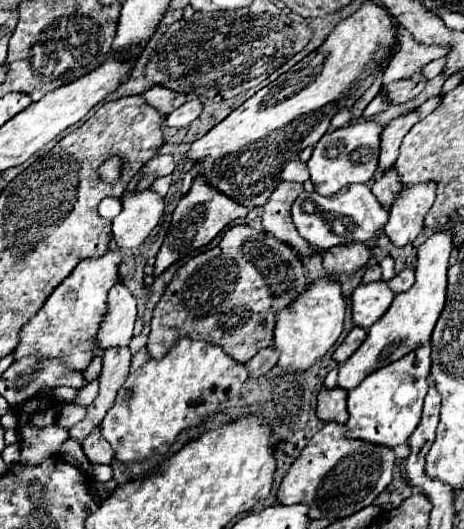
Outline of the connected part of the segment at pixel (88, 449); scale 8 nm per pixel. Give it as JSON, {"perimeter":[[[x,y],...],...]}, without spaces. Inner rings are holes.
{"perimeter":[[[99,427],[93,429],[93,433],[81,445],[83,445],[83,451],[91,463],[107,463],[109,465],[113,461],[113,449],[111,449],[109,441],[105,441],[101,437]]]}

